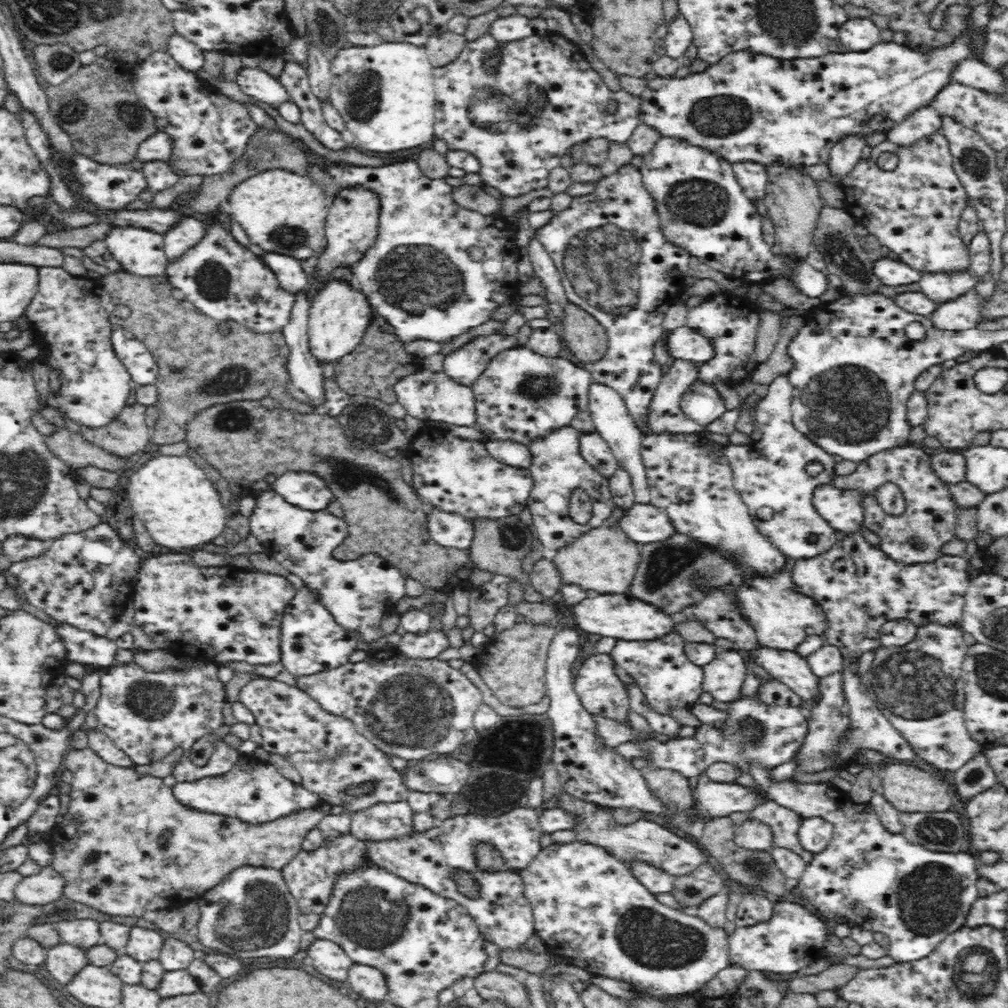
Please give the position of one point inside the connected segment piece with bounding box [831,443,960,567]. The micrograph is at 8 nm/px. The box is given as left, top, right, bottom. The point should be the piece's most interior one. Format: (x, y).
(930, 515)

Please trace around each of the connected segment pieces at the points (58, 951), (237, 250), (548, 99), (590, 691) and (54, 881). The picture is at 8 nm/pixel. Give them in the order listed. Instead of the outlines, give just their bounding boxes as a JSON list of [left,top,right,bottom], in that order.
[[45,943,91,985],[165,220,297,333],[434,32,644,196],[574,655,630,721],[16,866,68,906]]

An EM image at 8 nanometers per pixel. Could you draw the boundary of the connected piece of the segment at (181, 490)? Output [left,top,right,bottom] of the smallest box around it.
[127,456,226,550]

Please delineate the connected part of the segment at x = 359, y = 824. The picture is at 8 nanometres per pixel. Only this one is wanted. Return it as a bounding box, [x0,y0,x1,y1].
[350,802,413,841]

